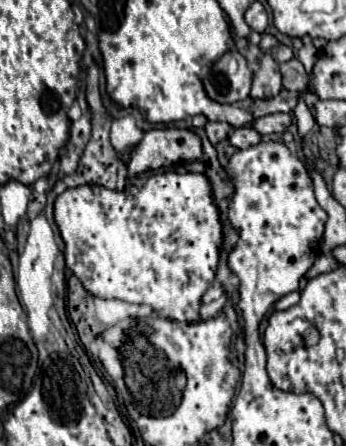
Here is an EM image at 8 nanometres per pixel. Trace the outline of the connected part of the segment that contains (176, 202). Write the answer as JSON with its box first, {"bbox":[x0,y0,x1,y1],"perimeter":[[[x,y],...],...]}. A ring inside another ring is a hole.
{"bbox":[54,174,224,322],"perimeter":[[[152,174],[142,186],[130,186],[122,192],[96,184],[68,188],[54,202],[54,222],[64,240],[66,266],[90,294],[150,304],[160,316],[176,316],[180,322],[200,320],[200,300],[214,282],[224,238],[220,210],[214,204],[206,174]]]}

